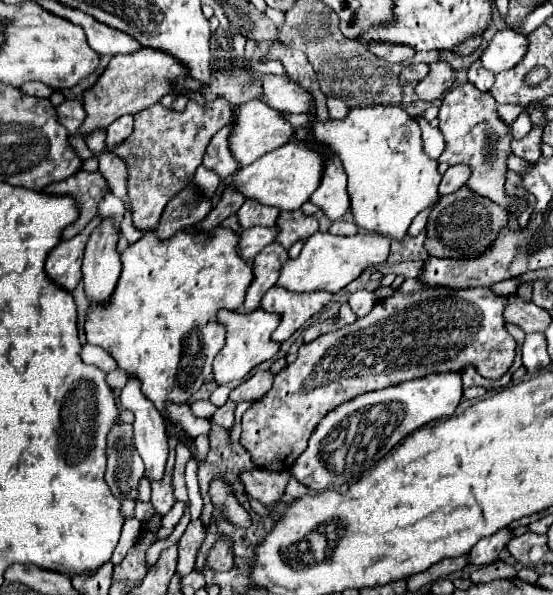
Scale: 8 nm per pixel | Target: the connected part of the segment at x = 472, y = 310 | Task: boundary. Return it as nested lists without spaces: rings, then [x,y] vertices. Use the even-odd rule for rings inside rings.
[[[483,286],[467,290],[419,290],[411,294],[397,292],[385,300],[379,300],[367,316],[357,318],[357,322],[299,348],[297,360],[281,370],[275,376],[273,388],[243,414],[241,446],[251,454],[251,462],[255,466],[279,472],[287,468],[287,458],[291,454],[295,464],[299,454],[307,448],[311,432],[327,416],[327,412],[359,394],[383,390],[427,374],[465,370],[469,364],[473,364],[483,378],[499,380],[511,368],[517,346],[513,336],[505,330],[505,304],[505,296],[499,296],[491,288]]]

